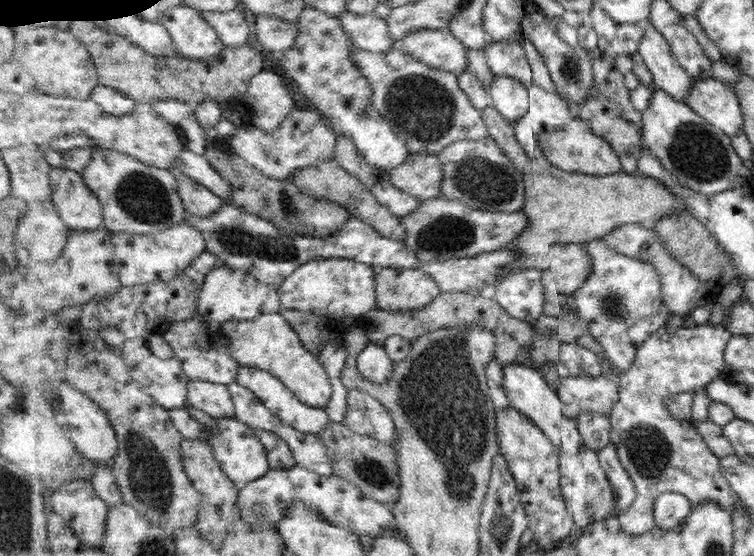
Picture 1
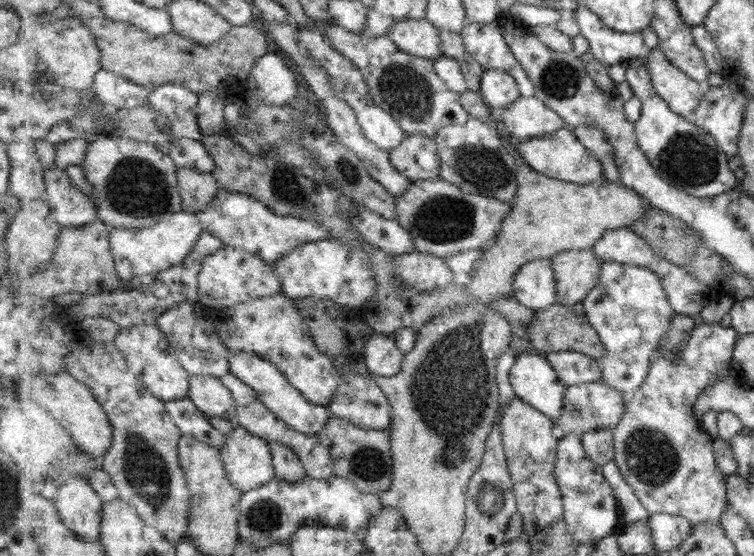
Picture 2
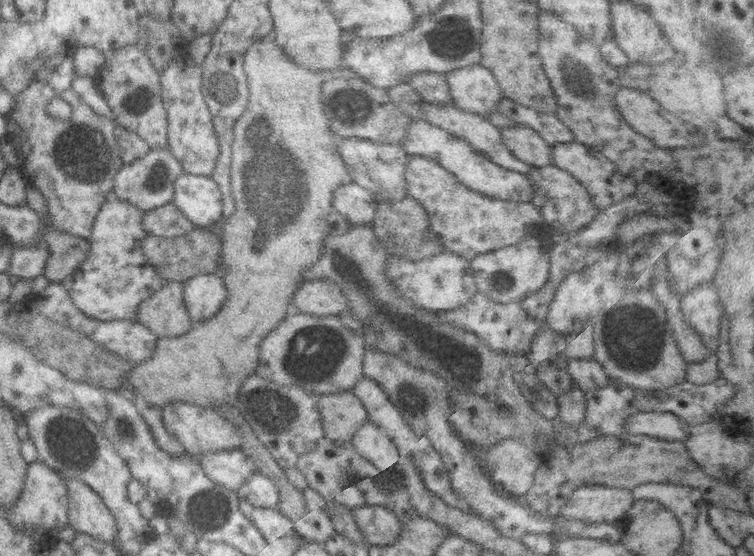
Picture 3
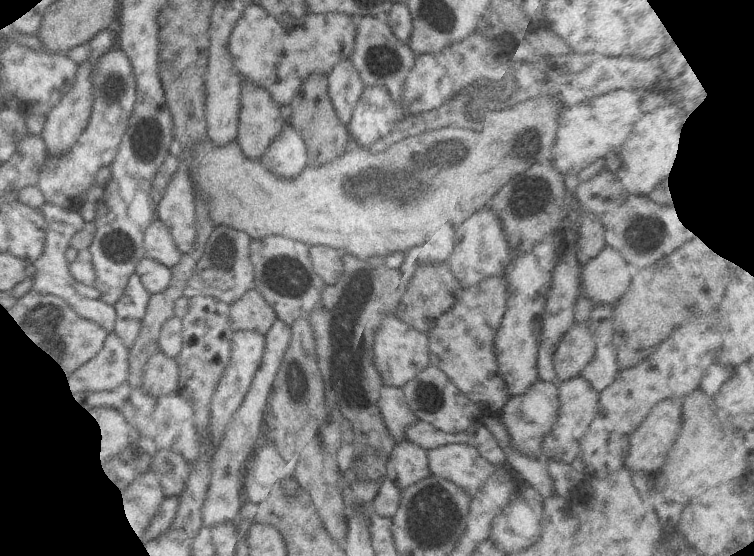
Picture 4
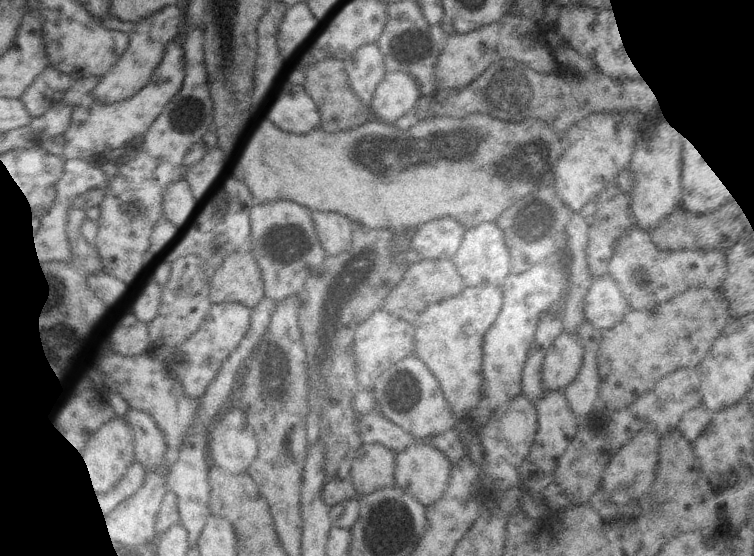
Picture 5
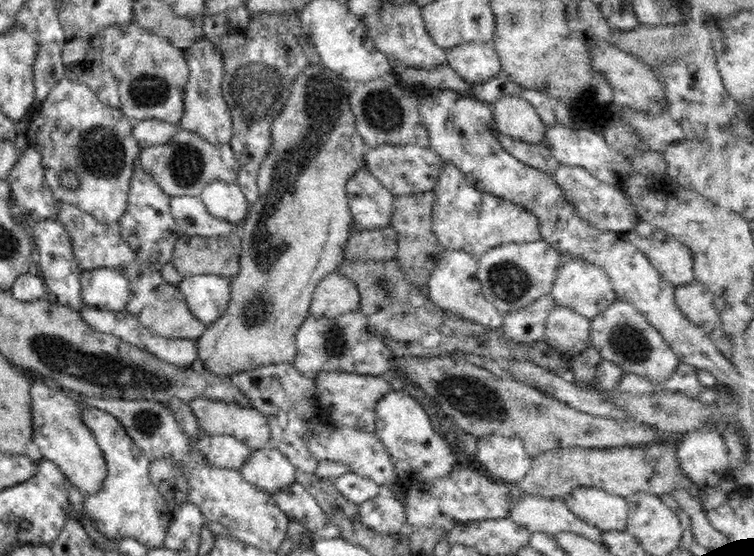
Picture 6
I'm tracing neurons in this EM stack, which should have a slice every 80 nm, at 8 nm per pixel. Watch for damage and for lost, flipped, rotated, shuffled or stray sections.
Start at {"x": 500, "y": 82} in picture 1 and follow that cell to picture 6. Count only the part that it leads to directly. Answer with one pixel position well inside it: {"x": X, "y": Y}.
{"x": 265, "y": 468}

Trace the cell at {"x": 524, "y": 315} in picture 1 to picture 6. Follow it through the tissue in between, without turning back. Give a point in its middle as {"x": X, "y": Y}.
{"x": 205, "y": 295}

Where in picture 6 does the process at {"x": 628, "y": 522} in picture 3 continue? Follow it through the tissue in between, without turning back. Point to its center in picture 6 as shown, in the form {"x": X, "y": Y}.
{"x": 656, "y": 529}

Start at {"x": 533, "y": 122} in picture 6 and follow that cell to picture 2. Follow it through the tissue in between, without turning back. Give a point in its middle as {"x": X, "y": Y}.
{"x": 210, "y": 394}

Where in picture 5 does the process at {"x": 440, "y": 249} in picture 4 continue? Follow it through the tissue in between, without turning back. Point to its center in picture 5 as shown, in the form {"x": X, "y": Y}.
{"x": 439, "y": 236}

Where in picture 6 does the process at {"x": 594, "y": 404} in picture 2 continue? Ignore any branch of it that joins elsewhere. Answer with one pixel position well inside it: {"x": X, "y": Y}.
{"x": 183, "y": 165}

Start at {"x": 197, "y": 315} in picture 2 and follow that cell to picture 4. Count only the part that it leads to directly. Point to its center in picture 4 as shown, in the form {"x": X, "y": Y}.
{"x": 530, "y": 412}

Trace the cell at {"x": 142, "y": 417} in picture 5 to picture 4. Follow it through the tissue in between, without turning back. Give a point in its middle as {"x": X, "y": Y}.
{"x": 172, "y": 468}

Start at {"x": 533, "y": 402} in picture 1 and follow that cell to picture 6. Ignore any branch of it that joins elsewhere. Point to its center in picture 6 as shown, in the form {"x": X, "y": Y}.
{"x": 223, "y": 199}

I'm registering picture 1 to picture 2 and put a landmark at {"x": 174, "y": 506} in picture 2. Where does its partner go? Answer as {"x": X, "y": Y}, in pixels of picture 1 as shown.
{"x": 175, "y": 506}

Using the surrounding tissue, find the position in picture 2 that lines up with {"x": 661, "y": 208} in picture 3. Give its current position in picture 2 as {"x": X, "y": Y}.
{"x": 88, "y": 314}

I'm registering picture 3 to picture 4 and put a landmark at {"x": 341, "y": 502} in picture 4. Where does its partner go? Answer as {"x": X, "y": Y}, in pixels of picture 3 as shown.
{"x": 579, "y": 418}

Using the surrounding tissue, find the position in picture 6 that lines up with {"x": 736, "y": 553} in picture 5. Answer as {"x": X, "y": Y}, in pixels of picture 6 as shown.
{"x": 753, "y": 19}

